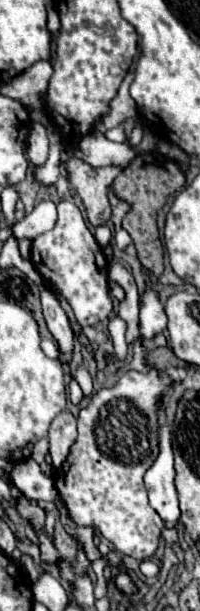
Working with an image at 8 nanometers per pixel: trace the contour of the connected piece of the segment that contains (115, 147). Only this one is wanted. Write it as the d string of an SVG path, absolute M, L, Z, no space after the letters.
M91 130L77 144L75 156L91 166L121 166L121 168L125 168L135 158L135 152L127 144L111 142L101 132Z

